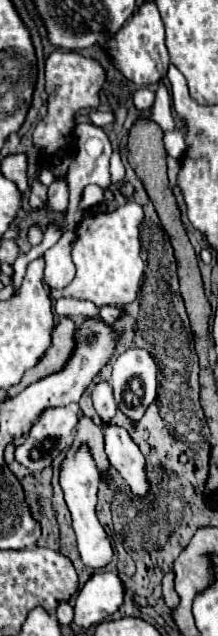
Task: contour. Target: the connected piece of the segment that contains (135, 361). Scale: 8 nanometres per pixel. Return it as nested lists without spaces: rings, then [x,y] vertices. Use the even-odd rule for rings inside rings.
[[[130,348],[124,354],[120,354],[118,360],[114,362],[112,380],[110,380],[112,390],[114,390],[114,400],[116,400],[118,410],[122,410],[122,414],[132,422],[132,426],[138,424],[138,420],[144,416],[146,408],[156,398],[156,390],[158,390],[156,374],[158,374],[158,368],[156,368],[154,358],[142,348]]]

